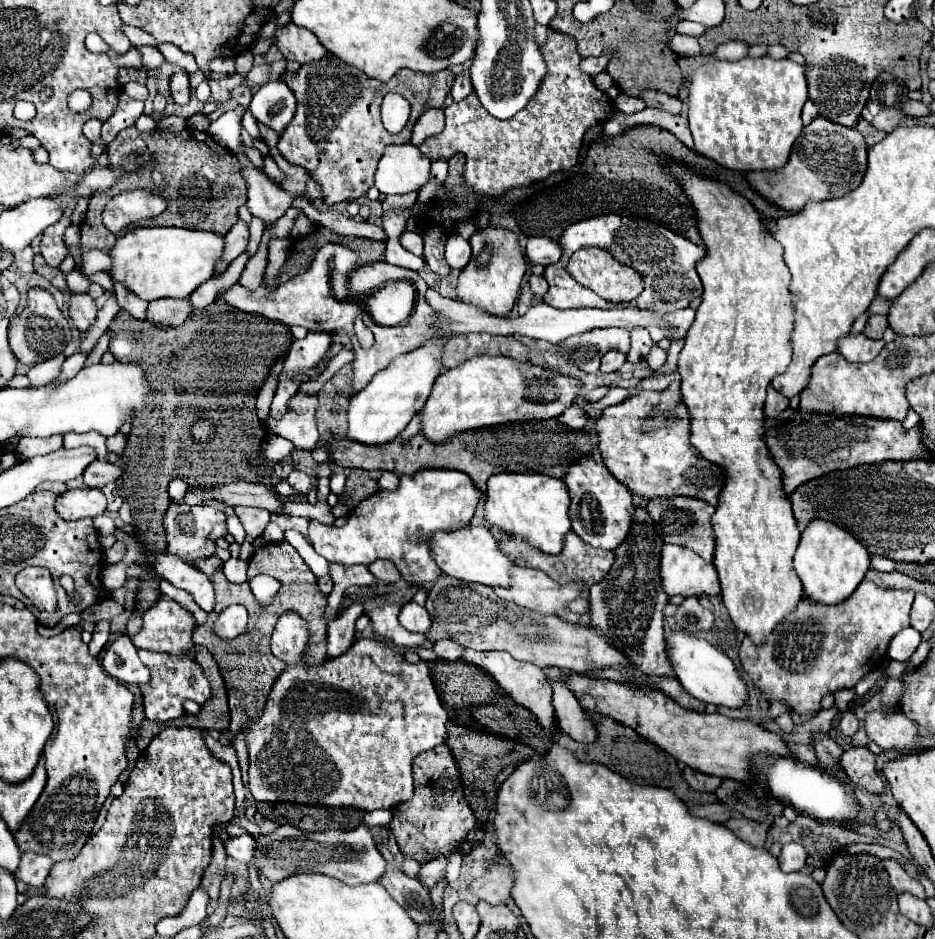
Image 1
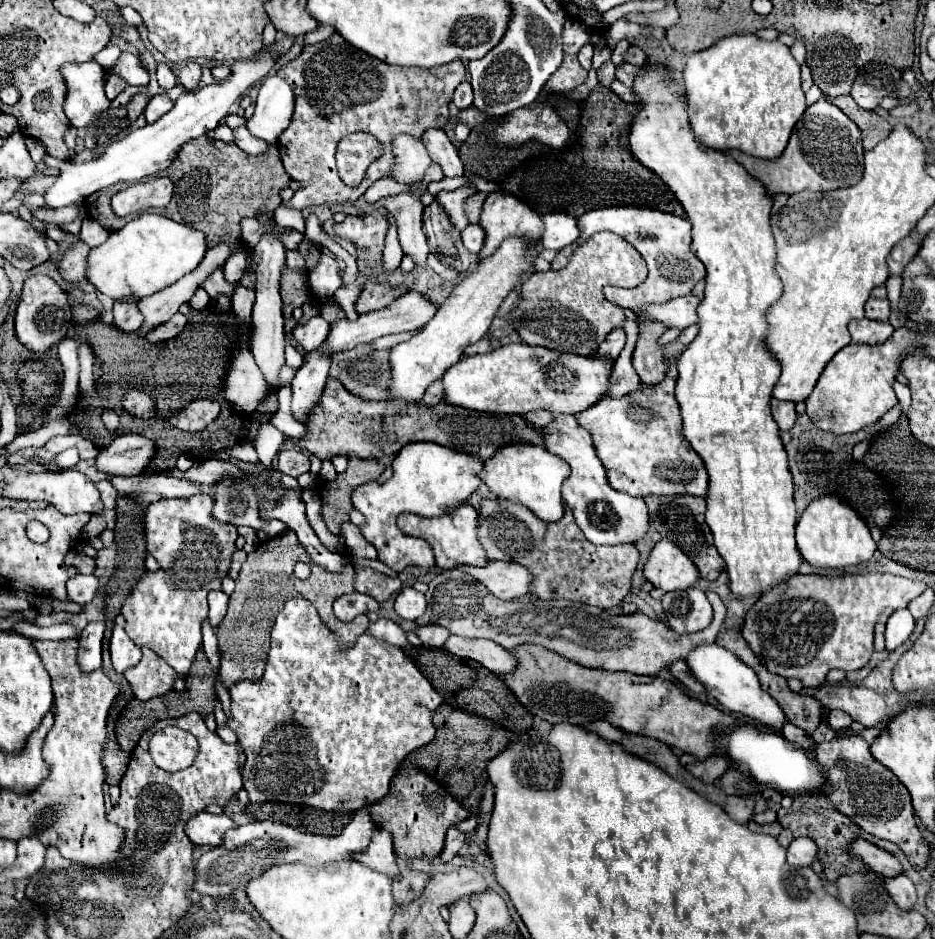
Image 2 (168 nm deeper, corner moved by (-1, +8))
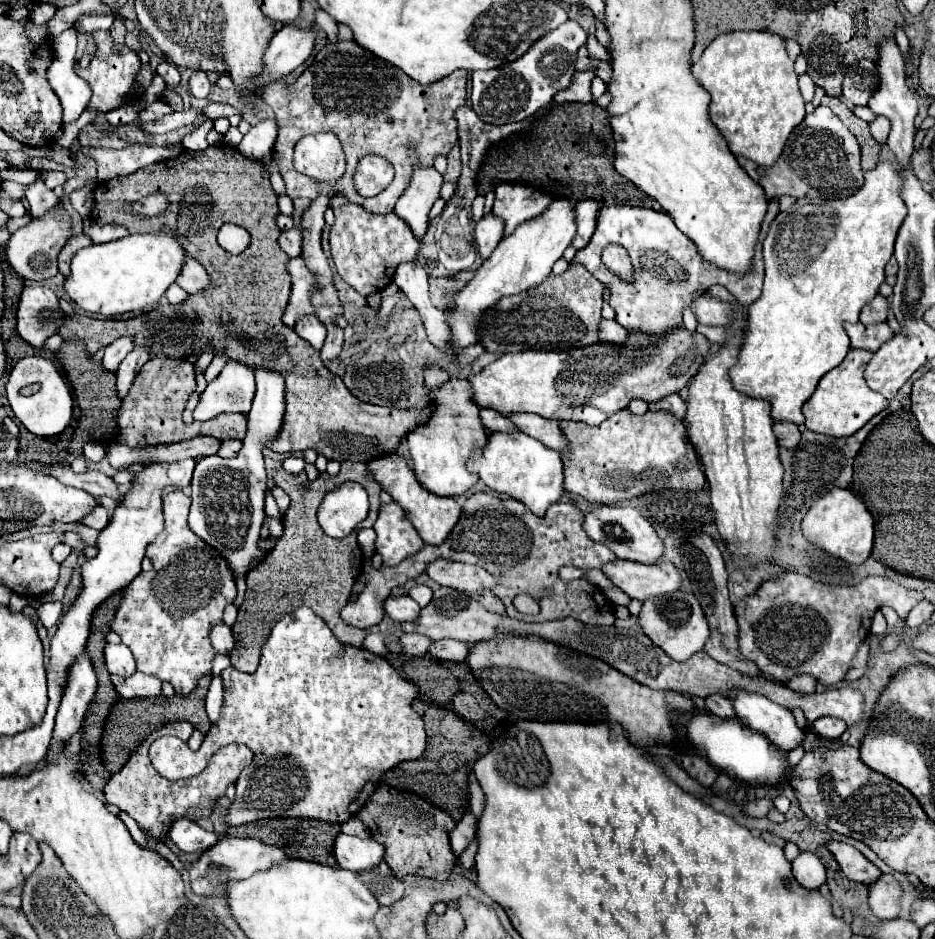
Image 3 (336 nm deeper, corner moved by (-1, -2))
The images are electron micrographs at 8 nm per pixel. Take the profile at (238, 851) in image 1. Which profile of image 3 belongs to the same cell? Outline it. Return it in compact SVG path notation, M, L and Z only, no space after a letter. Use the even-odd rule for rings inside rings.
M177 819L173 827L169 829L171 841L185 853L199 853L211 849L217 843L217 835L205 831L195 821L189 819Z

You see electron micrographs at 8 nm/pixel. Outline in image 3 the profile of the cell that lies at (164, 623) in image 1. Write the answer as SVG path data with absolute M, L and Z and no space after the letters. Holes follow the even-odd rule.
M171 491L163 497L163 517L165 529L147 545L147 557L153 561L151 571L141 571L133 583L125 589L123 601L115 613L111 629L121 635L123 643L131 649L137 669L147 675L155 675L163 681L169 681L177 693L189 695L199 677L211 673L211 661L217 653L209 643L209 631L215 623L221 621L225 605L233 603L237 589L235 589L235 575L231 567L227 567L225 559L219 551L213 551L211 545L203 543L189 527L187 527L187 511L191 507L191 499L183 491Z

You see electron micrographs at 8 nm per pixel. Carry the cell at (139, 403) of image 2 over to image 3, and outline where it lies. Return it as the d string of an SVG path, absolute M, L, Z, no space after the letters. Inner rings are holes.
M157 355L149 359L139 375L135 377L135 383L131 391L121 401L119 409L119 441L129 447L141 447L141 445L159 445L159 443L177 443L185 439L193 439L199 435L209 435L219 441L225 439L243 439L245 435L245 417L243 415L215 415L209 421L193 421L191 425L183 423L183 409L189 401L189 397L195 393L195 377L193 377L193 365L183 359L165 359L163 355Z

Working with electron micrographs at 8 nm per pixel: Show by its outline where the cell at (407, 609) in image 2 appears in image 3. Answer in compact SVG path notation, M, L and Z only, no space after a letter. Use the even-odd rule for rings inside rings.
M401 595L401 597L387 597L385 603L385 613L397 621L397 623L405 623L405 621L415 621L419 617L421 607L409 597L409 595Z

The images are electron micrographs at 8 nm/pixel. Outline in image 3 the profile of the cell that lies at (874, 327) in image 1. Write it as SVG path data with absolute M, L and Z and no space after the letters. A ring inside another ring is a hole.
M877 295L871 303L867 303L861 309L861 323L863 325L873 325L873 323L883 323L887 319L887 311L889 311L889 301L881 295Z

